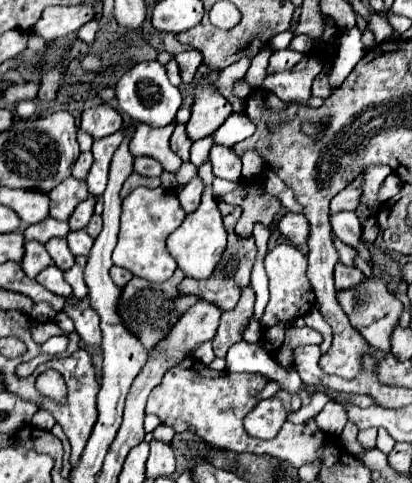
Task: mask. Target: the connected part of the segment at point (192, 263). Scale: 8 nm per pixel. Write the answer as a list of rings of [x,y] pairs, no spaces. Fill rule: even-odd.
[[[208,159],[198,169],[198,175],[202,177],[202,181],[206,185],[206,191],[202,195],[202,203],[200,203],[200,207],[196,211],[186,215],[182,225],[174,233],[170,233],[166,243],[168,243],[168,251],[172,253],[172,257],[176,259],[178,267],[184,271],[186,277],[206,279],[208,275],[212,275],[216,263],[222,257],[222,251],[226,247],[226,231],[224,231],[224,225],[222,225],[218,205],[216,205],[216,201],[212,197],[212,179],[214,179],[214,175],[212,175],[212,165],[210,165]]]

